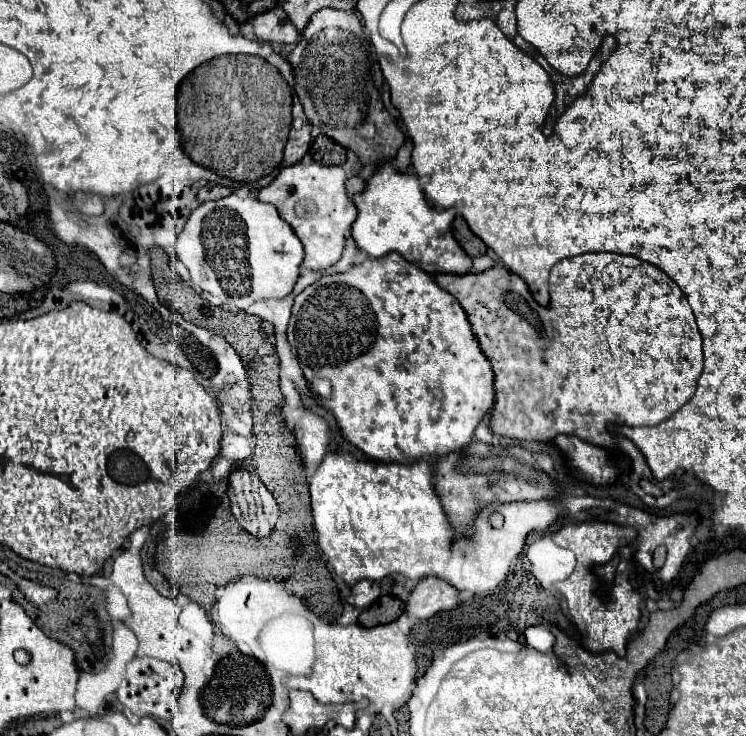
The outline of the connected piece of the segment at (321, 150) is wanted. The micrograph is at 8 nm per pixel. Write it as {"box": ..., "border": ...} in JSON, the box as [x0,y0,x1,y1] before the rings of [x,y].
{"box":[309,134,347,166],"border":[[[323,134],[313,138],[309,154],[313,156],[315,162],[319,162],[323,166],[345,164],[345,160],[347,160],[347,150],[341,144],[337,144],[335,140],[331,140],[329,136],[323,136]]]}

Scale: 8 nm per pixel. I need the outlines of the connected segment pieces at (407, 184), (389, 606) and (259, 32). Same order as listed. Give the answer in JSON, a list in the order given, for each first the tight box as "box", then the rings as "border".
[{"box":[351,164,471,274],"border":[[[393,164],[379,166],[377,174],[367,182],[367,188],[353,198],[359,214],[353,222],[351,236],[369,258],[381,258],[389,252],[399,252],[405,260],[417,264],[427,274],[469,274],[471,258],[451,234],[455,210],[431,208],[425,200],[419,182],[411,174],[399,174]]]},{"box":[359,596,403,628],"border":[[[381,596],[369,608],[359,614],[359,624],[363,628],[373,628],[379,624],[389,624],[403,614],[403,602],[395,596]]]},{"box":[253,6,299,44],"border":[[[279,6],[263,14],[257,14],[253,18],[253,28],[255,28],[255,36],[261,42],[269,42],[269,44],[295,44],[299,38],[297,28],[289,22],[287,14]]]}]

